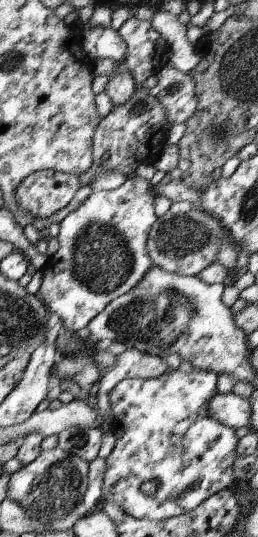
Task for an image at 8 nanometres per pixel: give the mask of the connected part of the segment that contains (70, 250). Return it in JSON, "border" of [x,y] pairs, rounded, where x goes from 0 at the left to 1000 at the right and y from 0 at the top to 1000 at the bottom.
{"border":[[[516,330],[446,356],[353,359],[306,389],[291,389],[283,397],[236,408],[213,438],[229,449],[229,464],[174,490],[143,553],[167,561],[190,587],[198,583],[229,587],[252,616],[329,613],[368,587],[384,587],[438,557],[492,549],[492,542],[508,542],[593,497],[585,482],[570,479],[570,438],[593,426],[593,419],[616,412],[593,389],[593,374],[601,363],[585,356],[578,337]]]}

